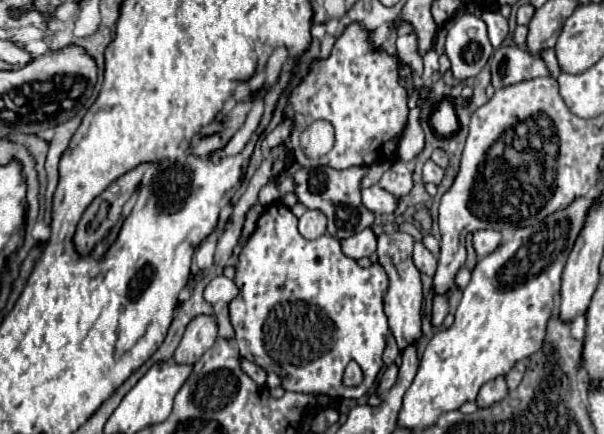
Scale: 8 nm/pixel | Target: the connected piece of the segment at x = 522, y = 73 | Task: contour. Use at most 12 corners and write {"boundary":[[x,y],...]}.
{"boundary":[[523,48],[493,52],[491,84],[499,90],[549,76],[541,58]]}

